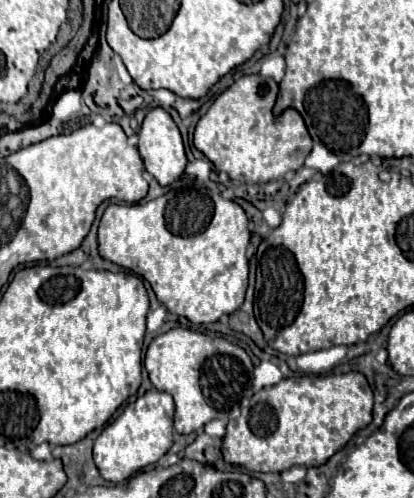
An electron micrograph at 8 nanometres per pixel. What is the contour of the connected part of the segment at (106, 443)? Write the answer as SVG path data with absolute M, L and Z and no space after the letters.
M151 388L105 426L93 444L93 458L101 476L109 482L123 482L141 468L157 462L173 444L173 412L175 404L167 392Z

